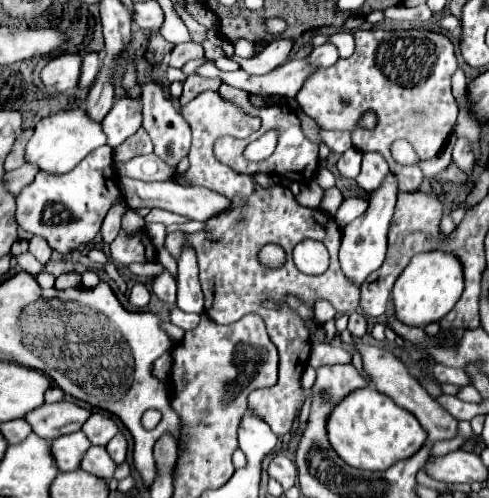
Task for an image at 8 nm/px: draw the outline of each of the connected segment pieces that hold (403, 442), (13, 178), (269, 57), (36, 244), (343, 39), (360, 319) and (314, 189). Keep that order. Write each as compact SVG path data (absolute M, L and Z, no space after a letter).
M365 387L349 393L343 401L339 401L339 405L333 407L327 421L327 437L333 451L347 465L367 471L383 471L419 451L427 439L427 433L413 413L397 407L397 403L389 401L389 397L377 393L377 389Z
M25 163L25 165L19 167L19 169L7 171L7 173L5 173L5 185L7 185L7 189L9 189L11 193L19 195L19 191L33 181L33 177L37 175L37 171L39 171L37 165L29 165L29 163Z
M279 37L279 39L271 41L267 45L267 49L261 55L253 57L253 59L243 59L235 54L228 58L241 65L247 73L265 75L265 73L273 71L277 65L283 65L285 57L291 55L293 47L295 47L295 39L291 39L291 37Z
M33 235L31 241L29 241L29 253L31 253L39 263L45 265L45 263L51 259L53 249L49 247L47 239L43 239L43 237L39 237L39 235Z
M339 31L339 33L329 35L329 43L333 43L339 49L341 57L349 57L353 53L353 49L355 49L353 35L349 31Z
M355 311L349 315L349 327L353 337L363 337L367 333L367 317L361 311Z
M315 182L304 183L300 193L296 196L299 204L309 207L312 209L317 209L323 198L324 190Z

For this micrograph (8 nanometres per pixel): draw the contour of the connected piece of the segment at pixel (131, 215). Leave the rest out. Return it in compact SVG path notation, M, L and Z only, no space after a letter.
M129 211L127 215L125 215L125 219L123 219L123 231L127 233L127 235L135 235L135 233L139 233L141 229L143 229L143 225L145 225L145 219L141 217L141 215L137 215L135 211Z

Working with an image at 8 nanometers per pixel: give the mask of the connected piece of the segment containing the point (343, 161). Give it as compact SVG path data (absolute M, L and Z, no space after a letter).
M355 147L347 149L341 155L341 159L337 161L337 169L343 177L357 177L357 173L359 173L359 153L357 153Z

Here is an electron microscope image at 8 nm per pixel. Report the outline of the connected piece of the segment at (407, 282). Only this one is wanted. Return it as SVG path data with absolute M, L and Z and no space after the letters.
M427 251L415 255L403 269L391 291L395 317L409 327L425 327L443 319L463 293L463 269L455 255L443 251Z

